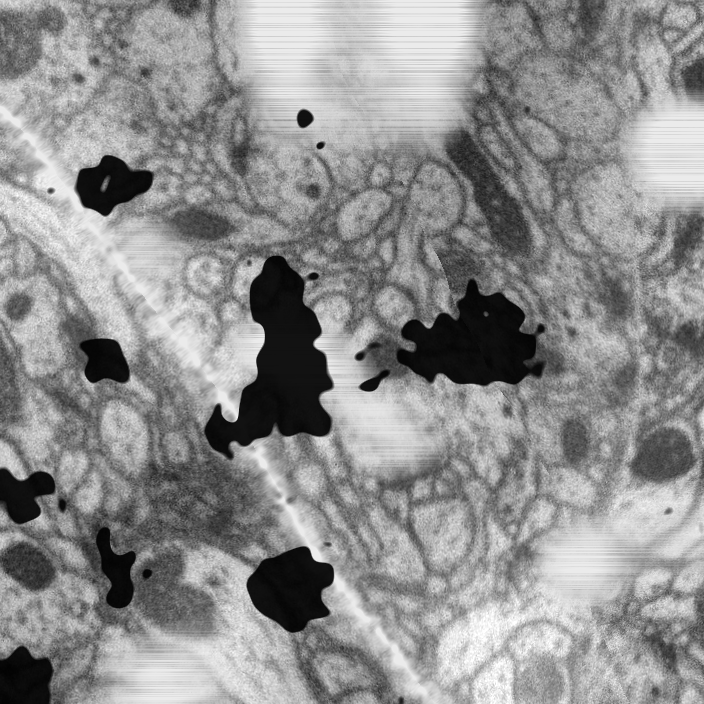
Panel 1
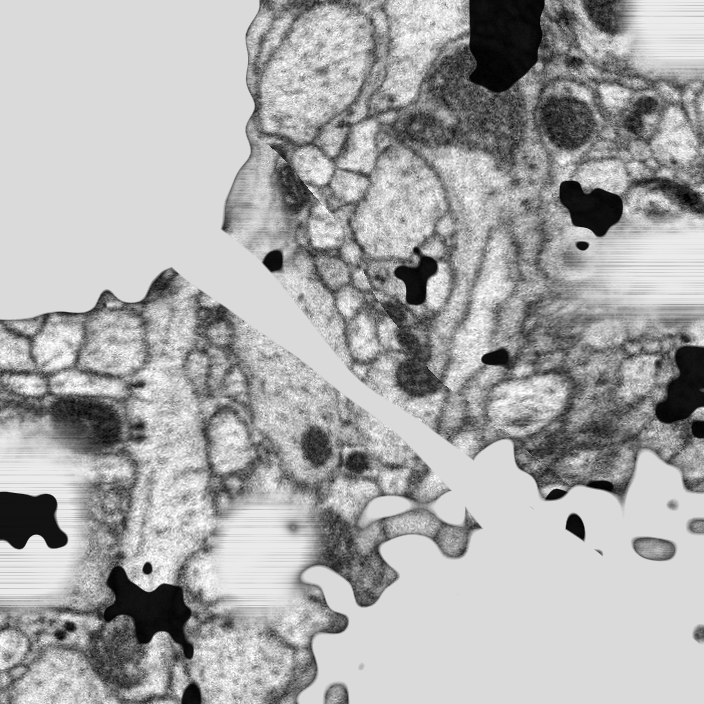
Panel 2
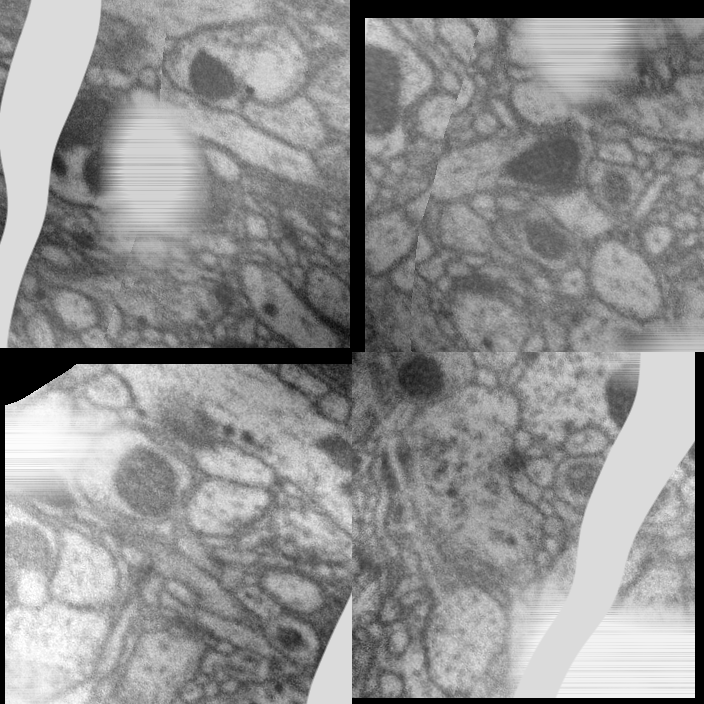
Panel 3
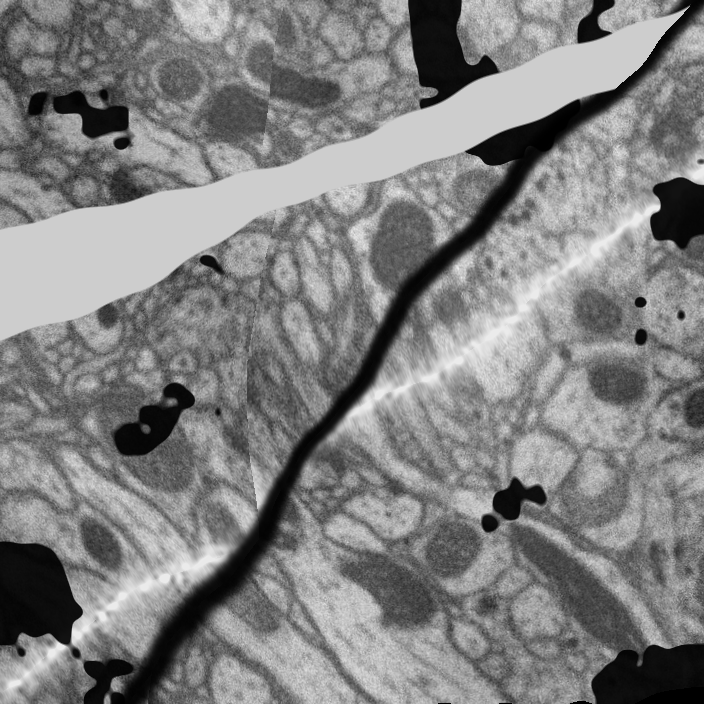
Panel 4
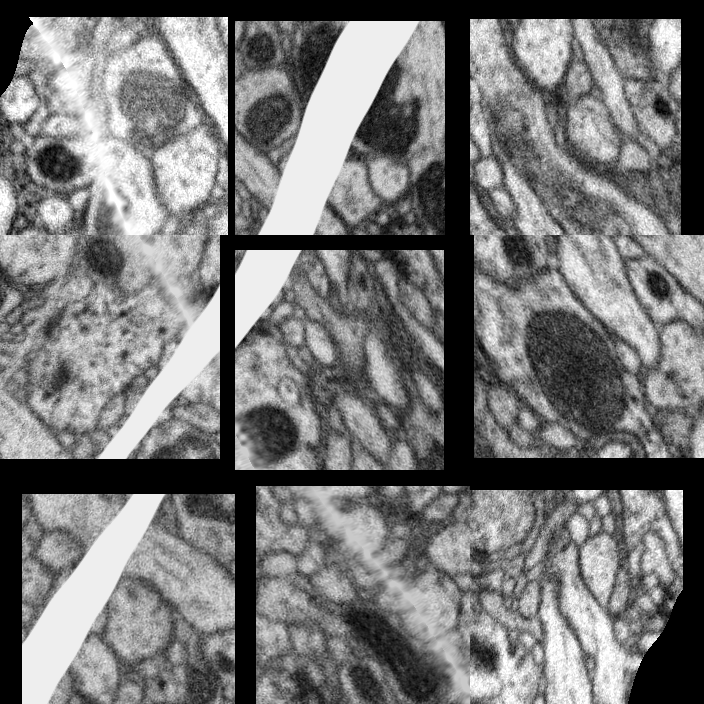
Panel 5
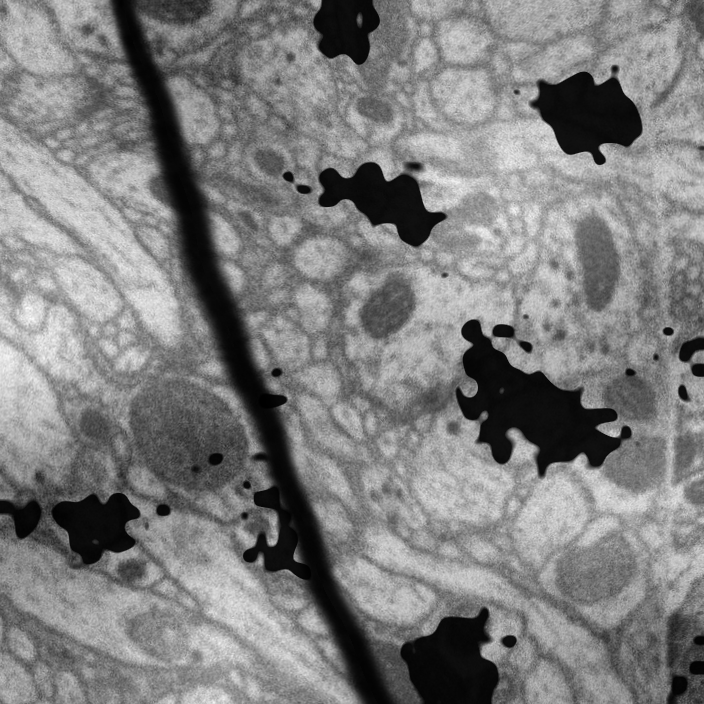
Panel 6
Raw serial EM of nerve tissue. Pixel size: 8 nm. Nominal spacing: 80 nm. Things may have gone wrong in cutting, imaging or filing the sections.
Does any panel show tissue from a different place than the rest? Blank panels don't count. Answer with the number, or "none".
2

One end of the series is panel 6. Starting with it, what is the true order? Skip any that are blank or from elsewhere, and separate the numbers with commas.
6, 5, 4, 3, 1

